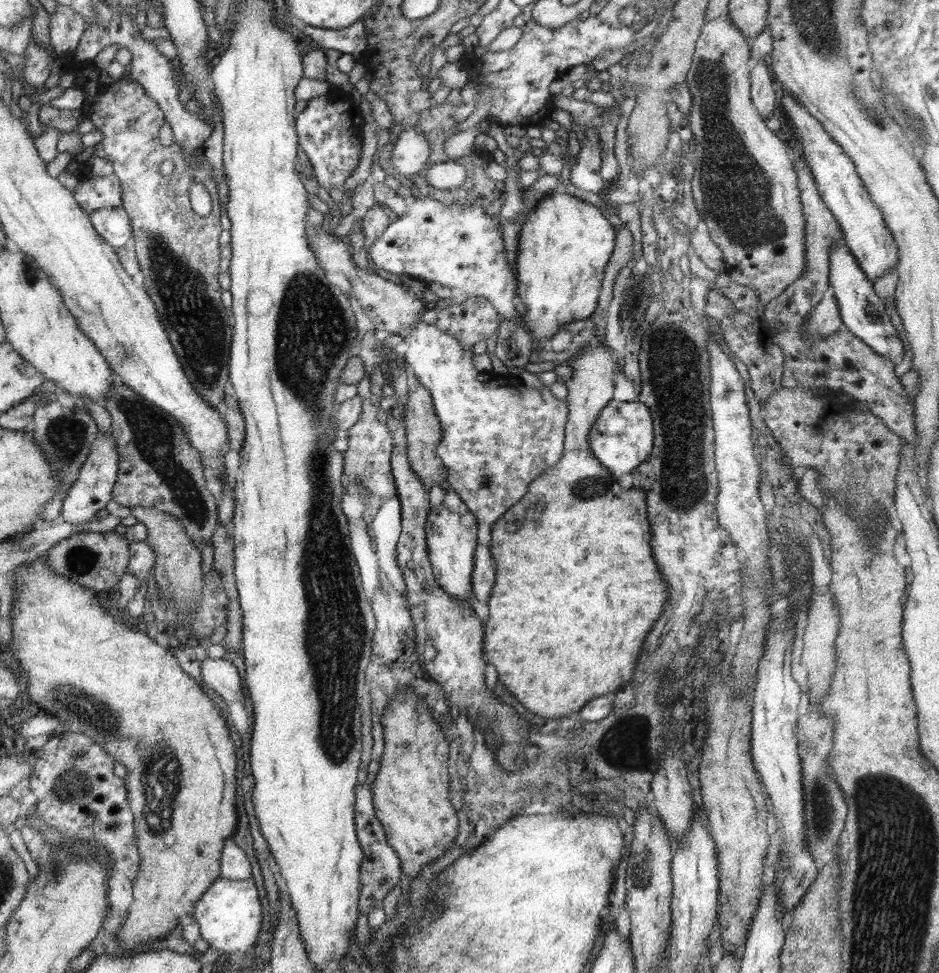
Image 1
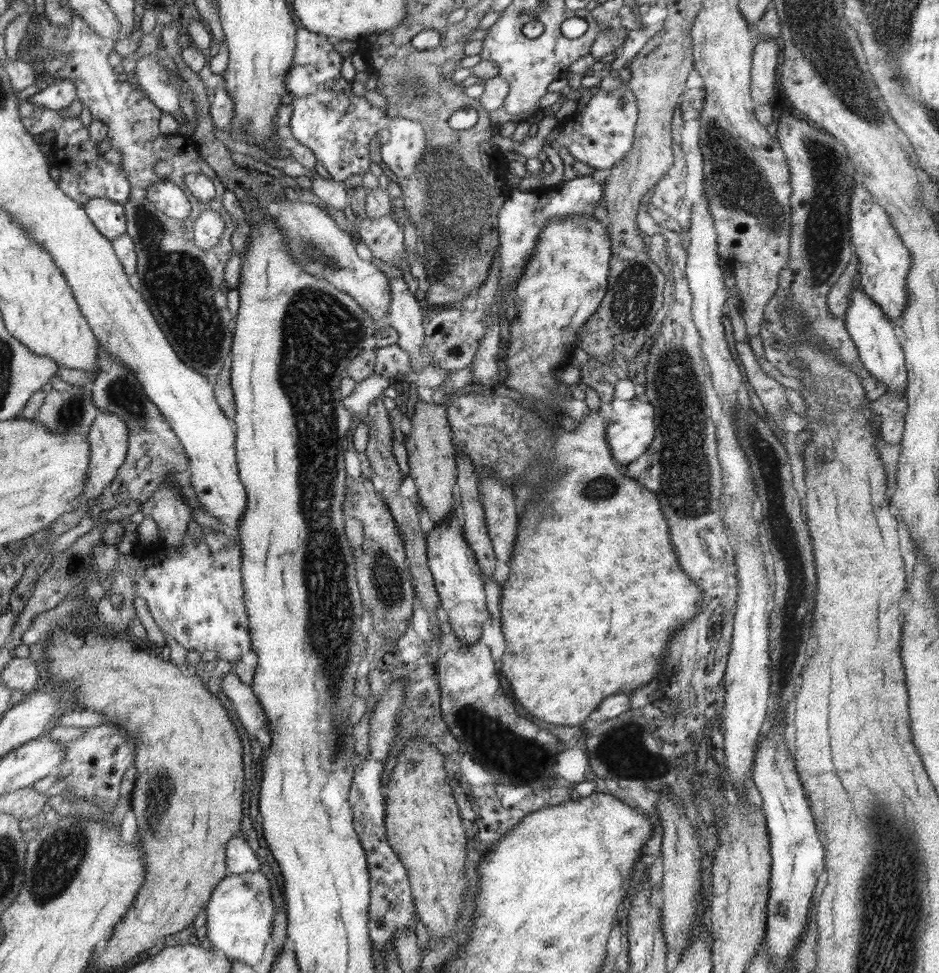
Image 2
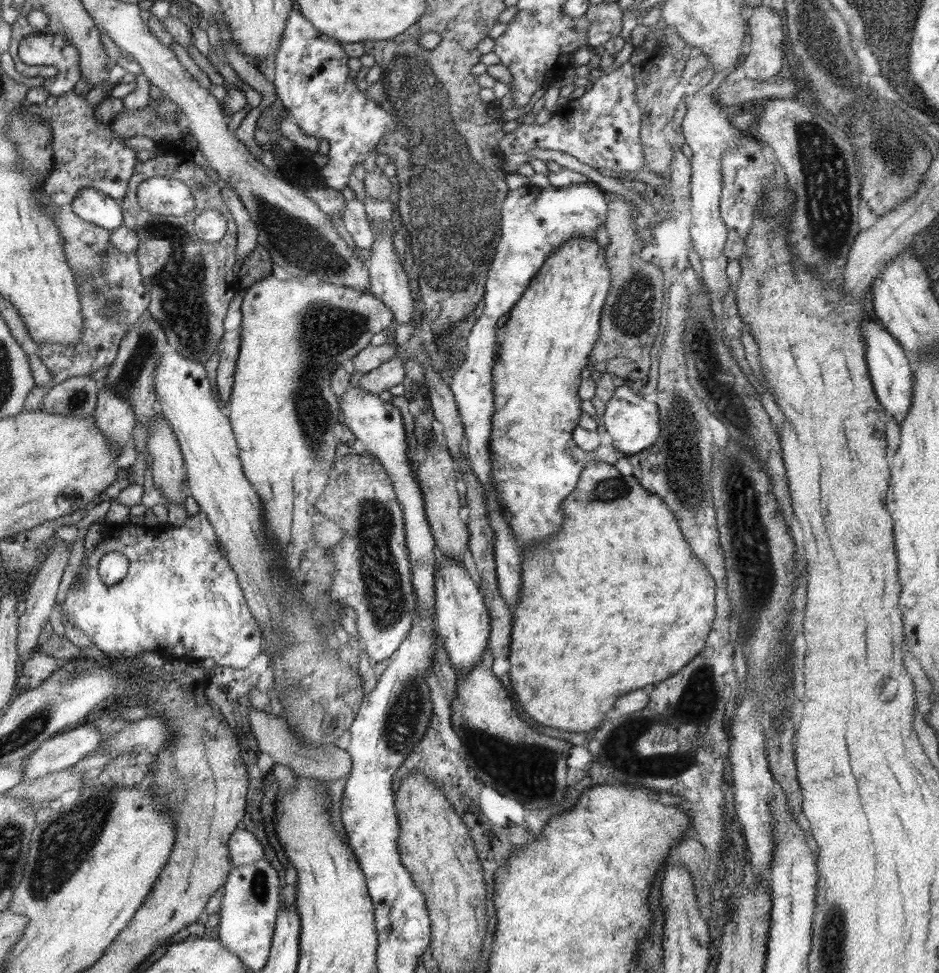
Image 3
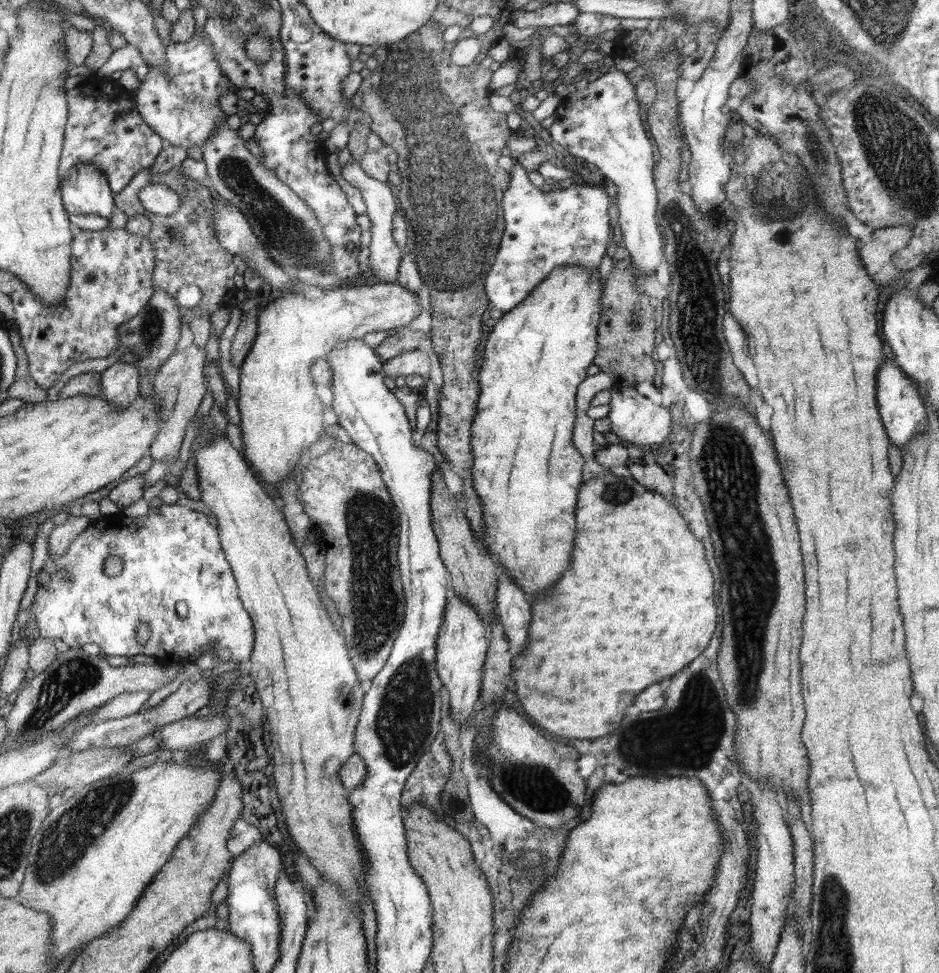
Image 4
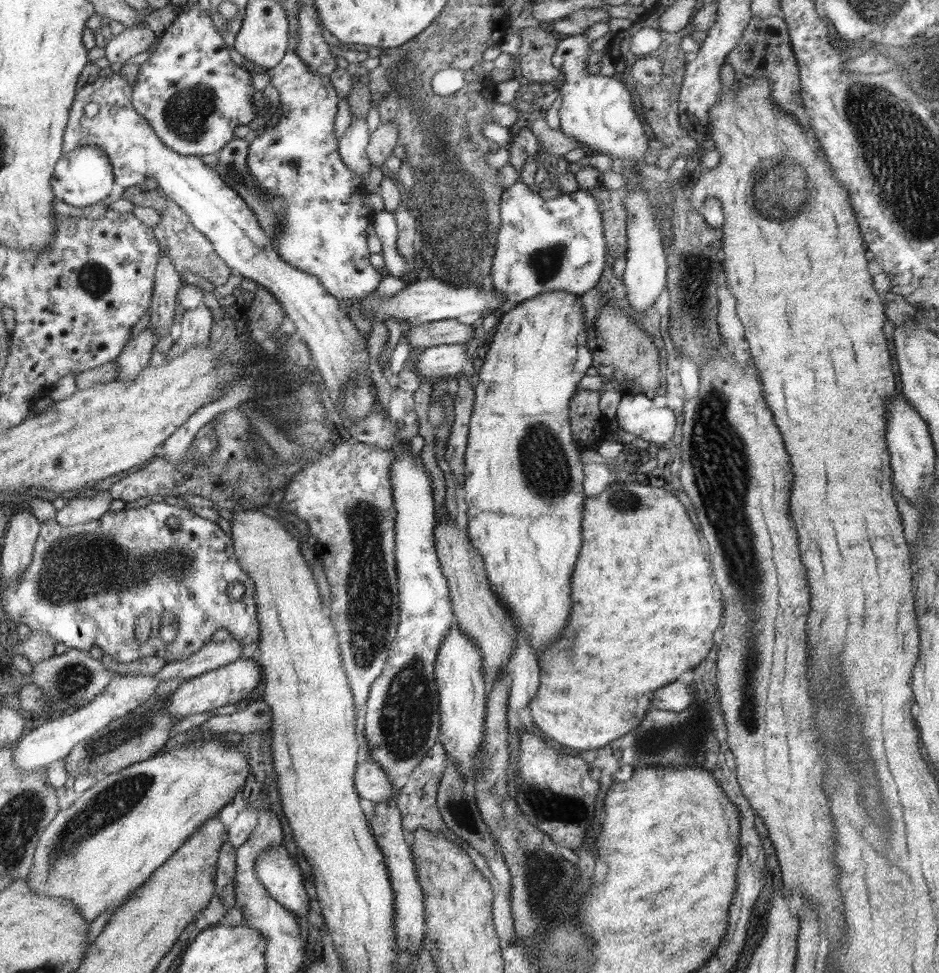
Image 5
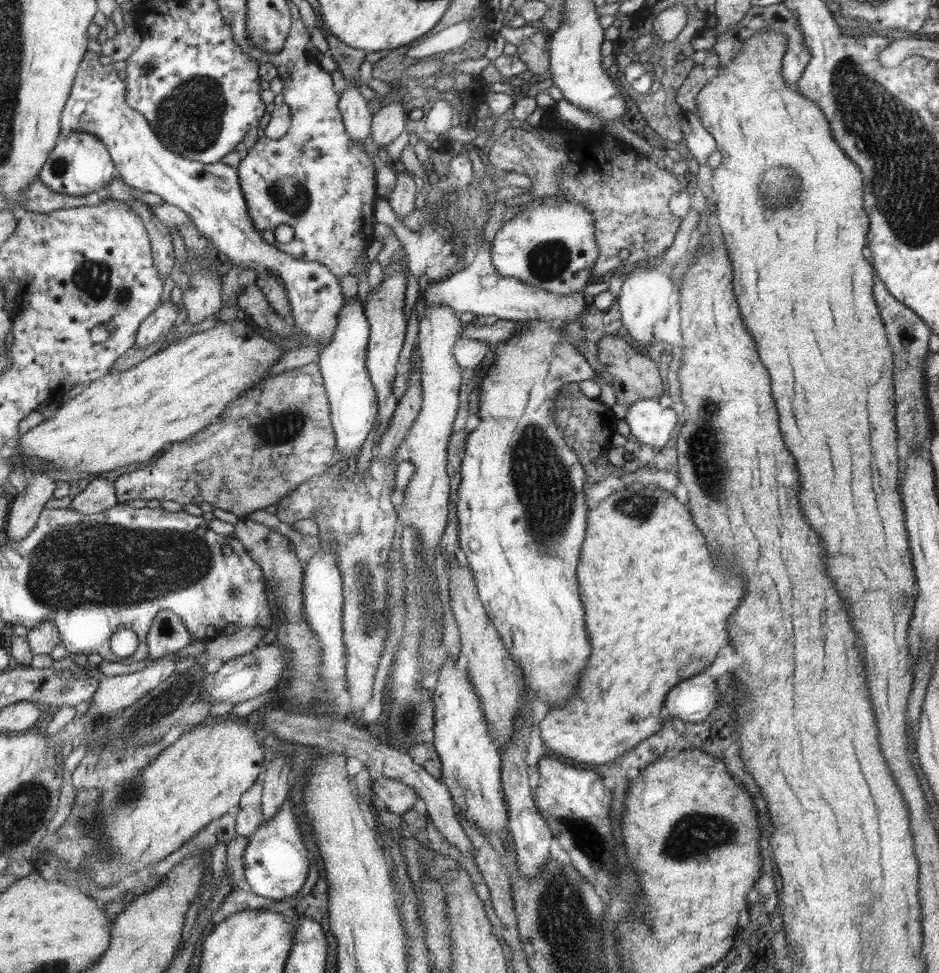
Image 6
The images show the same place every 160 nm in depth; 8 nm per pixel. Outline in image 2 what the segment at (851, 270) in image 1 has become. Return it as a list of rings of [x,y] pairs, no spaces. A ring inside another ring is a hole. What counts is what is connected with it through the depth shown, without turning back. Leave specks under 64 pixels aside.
[[[861,286],[850,296],[844,322],[850,338],[857,346],[860,360],[870,374],[887,387],[886,393],[904,393],[907,385],[907,368],[903,348],[894,333],[895,323],[885,315],[878,304],[866,296]]]

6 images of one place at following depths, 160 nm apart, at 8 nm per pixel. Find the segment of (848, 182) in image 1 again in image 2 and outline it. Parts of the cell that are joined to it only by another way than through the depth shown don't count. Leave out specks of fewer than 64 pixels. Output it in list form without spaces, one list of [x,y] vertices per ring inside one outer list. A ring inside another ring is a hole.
[[[856,183],[849,194],[850,242],[858,255],[859,284],[893,322],[902,316],[908,297],[908,271],[911,267],[911,252],[904,246],[896,229],[890,223],[888,213],[881,208],[872,195]]]

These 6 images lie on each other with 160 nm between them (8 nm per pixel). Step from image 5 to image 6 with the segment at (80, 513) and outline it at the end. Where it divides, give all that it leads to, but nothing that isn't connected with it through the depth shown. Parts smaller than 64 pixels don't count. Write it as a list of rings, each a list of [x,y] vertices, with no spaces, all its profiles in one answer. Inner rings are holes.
[[[96,476],[90,479],[86,489],[72,499],[69,508],[84,514],[96,514],[118,503],[113,480]]]

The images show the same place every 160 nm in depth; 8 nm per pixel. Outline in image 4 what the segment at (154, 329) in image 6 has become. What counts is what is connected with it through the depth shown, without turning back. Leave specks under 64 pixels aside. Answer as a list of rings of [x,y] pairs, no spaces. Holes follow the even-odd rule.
[[[117,361],[105,371],[101,372],[100,386],[101,396],[106,397],[111,401],[113,408],[128,408],[140,395],[140,386],[138,381],[140,380],[140,368],[136,364],[124,363]]]

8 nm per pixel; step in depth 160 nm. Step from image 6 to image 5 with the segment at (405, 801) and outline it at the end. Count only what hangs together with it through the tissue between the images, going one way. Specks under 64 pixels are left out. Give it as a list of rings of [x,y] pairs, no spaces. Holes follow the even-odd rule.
[[[372,758],[360,760],[356,768],[354,784],[360,798],[372,800],[374,803],[383,803],[394,794],[394,787],[388,775]]]

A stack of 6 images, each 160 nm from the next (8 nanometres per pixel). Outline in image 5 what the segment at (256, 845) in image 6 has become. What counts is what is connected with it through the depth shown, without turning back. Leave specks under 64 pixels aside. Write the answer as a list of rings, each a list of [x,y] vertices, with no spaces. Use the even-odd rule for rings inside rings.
[[[281,843],[256,859],[255,871],[264,888],[289,912],[299,914],[304,922],[308,914],[308,894],[298,864]]]

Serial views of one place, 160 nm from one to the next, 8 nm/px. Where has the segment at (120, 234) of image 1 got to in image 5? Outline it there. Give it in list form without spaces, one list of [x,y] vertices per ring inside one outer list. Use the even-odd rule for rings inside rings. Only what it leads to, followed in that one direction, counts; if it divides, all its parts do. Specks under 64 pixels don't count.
[[[82,147],[63,155],[54,171],[55,199],[75,208],[92,206],[109,199],[114,183],[116,180],[111,158],[108,158],[107,153],[98,147]]]

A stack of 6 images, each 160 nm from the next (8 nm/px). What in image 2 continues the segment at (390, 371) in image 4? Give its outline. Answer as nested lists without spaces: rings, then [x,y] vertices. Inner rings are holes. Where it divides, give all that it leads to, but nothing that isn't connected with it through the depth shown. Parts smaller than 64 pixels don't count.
[[[374,373],[372,376],[367,376],[364,380],[357,382],[354,392],[350,396],[343,397],[343,403],[356,418],[359,416],[359,412],[366,410],[388,386],[391,386],[390,378],[384,378]]]

